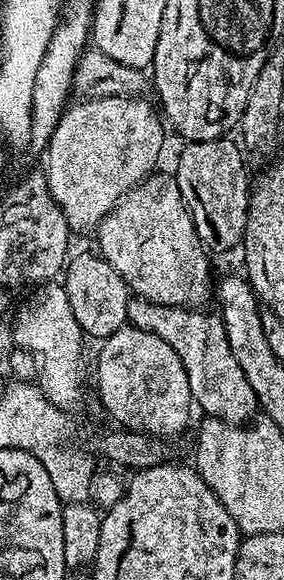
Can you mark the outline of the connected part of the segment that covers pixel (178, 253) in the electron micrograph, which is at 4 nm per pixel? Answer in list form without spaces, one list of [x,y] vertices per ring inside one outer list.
[[[157,175],[146,176],[101,219],[95,229],[96,247],[100,256],[115,266],[115,270],[119,270],[119,278],[127,282],[134,297],[172,308],[204,309],[208,305],[205,303],[208,300],[210,303],[215,296],[215,275],[209,269],[209,260],[205,257],[207,249],[195,230],[195,222],[183,202],[183,194],[179,194],[176,179],[172,175]]]

